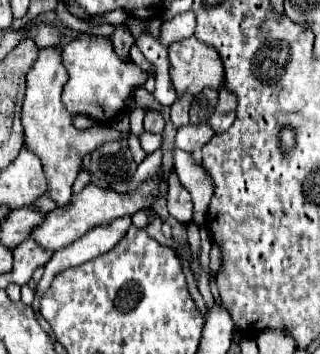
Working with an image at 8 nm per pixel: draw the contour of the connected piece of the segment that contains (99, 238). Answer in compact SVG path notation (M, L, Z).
M119 217L109 225L101 225L101 227L93 227L91 231L87 231L81 239L77 239L75 243L71 243L69 247L57 251L53 255L53 259L45 265L45 275L43 279L37 283L37 291L35 291L35 299L41 301L43 291L51 285L51 279L61 271L67 269L71 265L81 265L89 259L93 259L95 255L101 255L103 251L109 251L111 247L115 247L115 243L119 241L119 237L125 235L127 227L131 225L131 217Z

